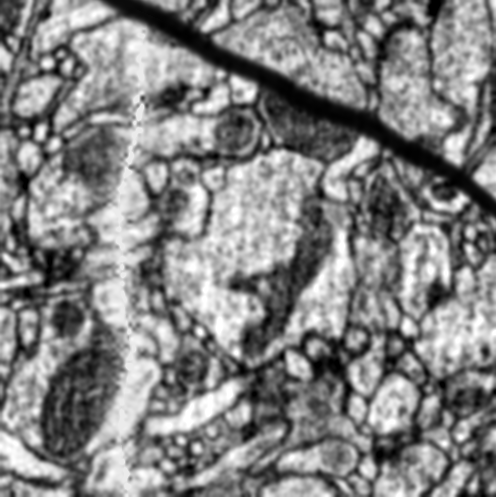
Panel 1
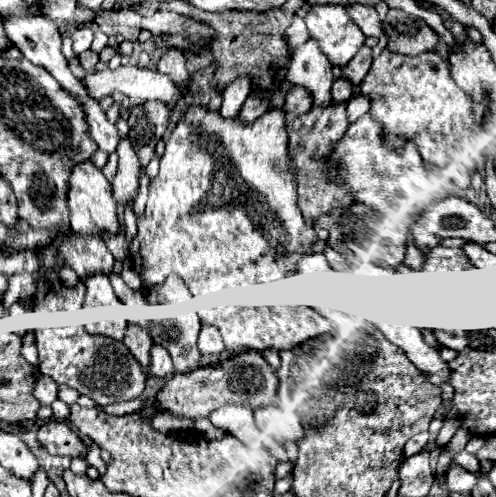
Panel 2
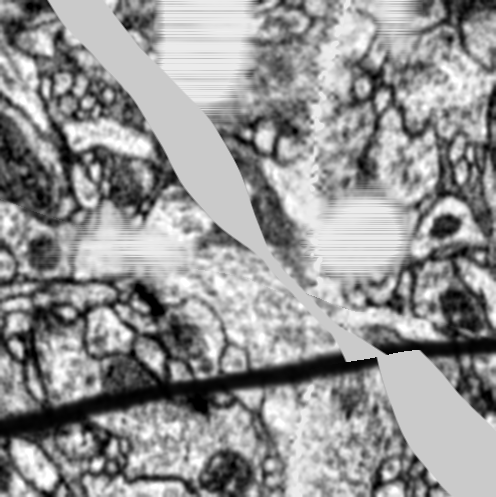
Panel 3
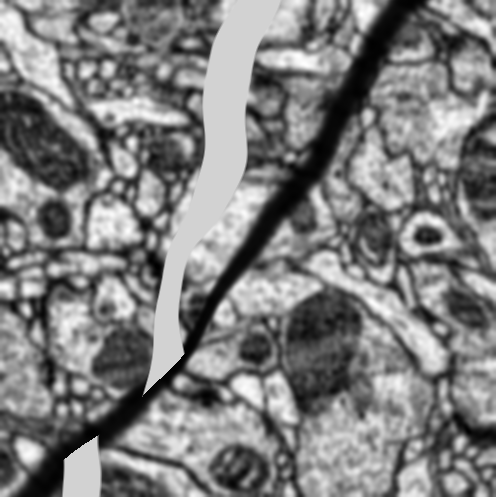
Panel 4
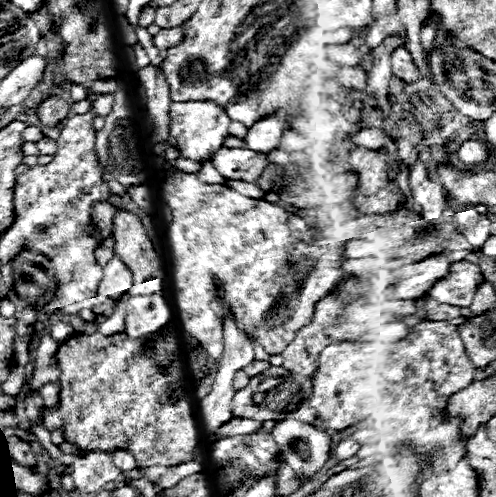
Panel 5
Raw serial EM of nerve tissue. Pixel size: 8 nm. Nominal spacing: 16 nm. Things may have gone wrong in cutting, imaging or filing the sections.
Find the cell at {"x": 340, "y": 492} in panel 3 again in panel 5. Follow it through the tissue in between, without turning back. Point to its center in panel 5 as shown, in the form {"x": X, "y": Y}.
{"x": 156, "y": 398}

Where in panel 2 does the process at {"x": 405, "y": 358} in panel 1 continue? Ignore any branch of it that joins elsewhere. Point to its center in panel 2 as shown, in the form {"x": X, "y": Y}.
{"x": 355, "y": 71}

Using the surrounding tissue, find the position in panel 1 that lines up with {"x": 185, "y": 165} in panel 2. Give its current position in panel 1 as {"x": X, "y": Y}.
{"x": 236, "y": 321}

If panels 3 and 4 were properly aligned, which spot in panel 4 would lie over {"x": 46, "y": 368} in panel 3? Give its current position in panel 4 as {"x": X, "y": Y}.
{"x": 53, "y": 326}

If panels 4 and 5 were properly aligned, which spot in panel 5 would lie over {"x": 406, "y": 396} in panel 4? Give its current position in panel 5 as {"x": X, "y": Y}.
{"x": 173, "y": 437}

